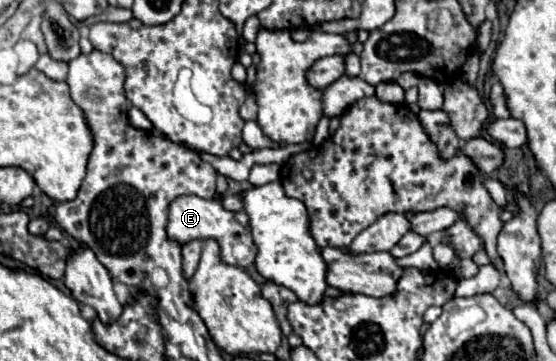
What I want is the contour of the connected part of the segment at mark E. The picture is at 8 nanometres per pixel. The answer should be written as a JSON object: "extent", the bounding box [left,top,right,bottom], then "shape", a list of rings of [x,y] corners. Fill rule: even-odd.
{"extent":[168,195,256,267],"shape":[[[182,195],[176,197],[170,205],[170,213],[168,213],[168,237],[176,239],[178,243],[188,243],[192,239],[216,239],[220,243],[222,249],[222,259],[230,265],[238,265],[238,267],[248,267],[254,263],[256,257],[256,245],[250,237],[250,225],[248,225],[246,211],[228,211],[224,209],[220,199],[202,199],[196,195]],[[238,245],[246,245],[248,247],[248,255],[246,259],[240,259],[238,255]]]}

